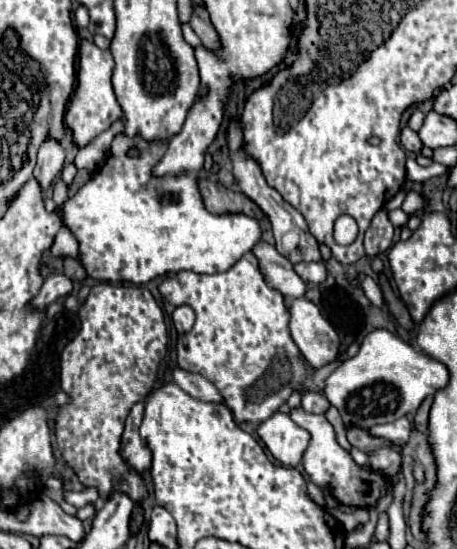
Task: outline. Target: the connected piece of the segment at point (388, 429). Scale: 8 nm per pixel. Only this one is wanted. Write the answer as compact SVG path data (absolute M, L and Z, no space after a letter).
M402 417L402 419L396 419L394 423L374 425L374 427L370 427L370 433L376 437L390 439L394 443L406 443L408 435L410 435L410 421L406 417Z

